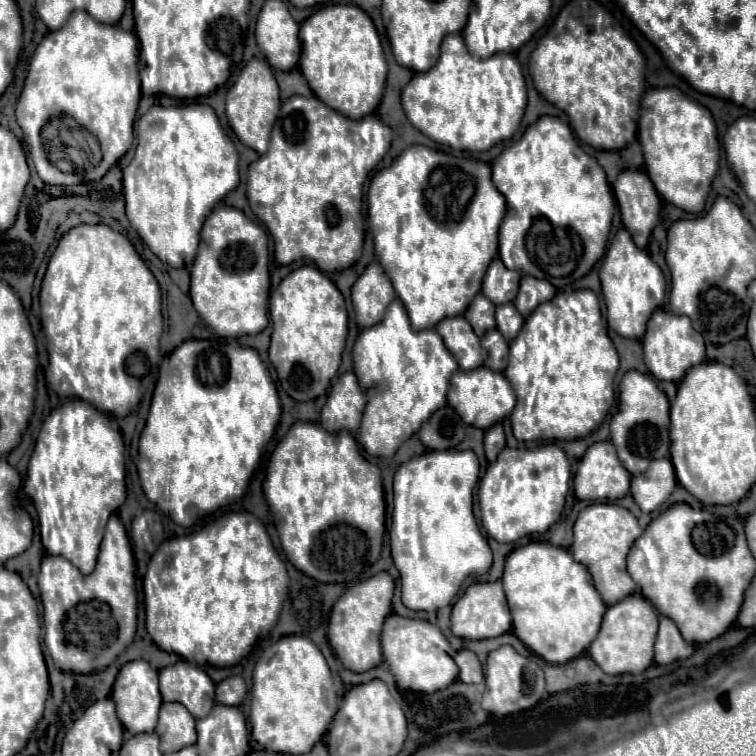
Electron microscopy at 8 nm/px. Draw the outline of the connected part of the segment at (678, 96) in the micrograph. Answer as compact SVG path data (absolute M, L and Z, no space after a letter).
M651 88L645 92L641 100L639 142L643 146L645 170L651 176L651 182L655 184L659 196L671 202L673 206L683 208L685 212L699 214L705 208L711 182L719 168L719 140L711 112L705 106L697 104L695 100L687 98L679 88Z

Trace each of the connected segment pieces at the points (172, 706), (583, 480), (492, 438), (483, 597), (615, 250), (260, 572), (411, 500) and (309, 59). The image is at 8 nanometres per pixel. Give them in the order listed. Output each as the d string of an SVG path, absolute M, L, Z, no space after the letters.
M169 702L161 706L159 722L155 728L161 738L161 752L177 752L185 746L195 744L195 718L179 702Z
M605 440L587 448L573 478L573 490L579 500L615 502L629 492L631 474L619 464L615 446Z
M495 424L489 430L485 430L485 454L487 454L487 460L493 462L503 448L505 448L503 426L501 424Z
M477 582L471 584L463 596L453 604L451 612L451 632L465 640L483 640L483 638L497 638L511 630L511 614L505 602L501 582Z
M621 228L607 248L607 254L600 266L599 278L607 304L609 328L619 336L639 340L647 328L647 320L651 318L653 310L657 310L665 298L665 278L661 268L651 260L645 250L635 248L631 234Z
M232 512L217 518L215 522L207 524L205 528L201 528L199 532L191 532L187 536L179 536L179 538L171 538L171 540L165 540L157 552L153 554L151 562L149 562L149 570L145 574L145 580L143 580L143 592L145 592L145 614L147 614L147 632L149 636L153 638L153 642L165 650L165 652L175 652L179 656L183 656L185 660L189 662L195 662L199 666L217 666L217 668L227 668L227 666L233 666L237 664L239 660L243 660L255 646L257 640L265 638L269 634L269 630L277 624L277 618L279 618L279 612L281 612L281 604L288 595L289 576L287 576L287 568L285 568L285 562L279 558L277 550L273 548L271 544L271 538L265 530L265 526L261 524L259 518L255 518L253 514L249 512Z
M473 450L427 451L401 464L395 472L395 510L389 530L391 556L401 572L403 604L411 610L439 610L449 606L469 576L483 576L493 564L491 548L473 516L473 488L479 482L479 462Z
M333 4L317 10L301 24L299 40L303 46L299 68L319 100L351 120L375 112L385 90L387 62L373 20L359 6Z

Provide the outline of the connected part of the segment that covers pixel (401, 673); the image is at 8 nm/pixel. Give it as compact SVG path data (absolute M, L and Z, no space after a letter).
M391 614L383 624L381 646L385 662L395 676L401 690L413 692L437 692L447 688L459 674L455 660L449 650L453 650L441 630L426 620L405 618Z

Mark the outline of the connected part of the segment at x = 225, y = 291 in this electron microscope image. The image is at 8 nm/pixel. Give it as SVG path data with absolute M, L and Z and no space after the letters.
M217 206L205 220L201 230L201 244L197 258L191 268L191 290L189 296L197 314L207 326L221 338L239 338L245 334L257 334L267 328L267 304L269 304L269 248L267 232L253 224L241 210L231 206Z

